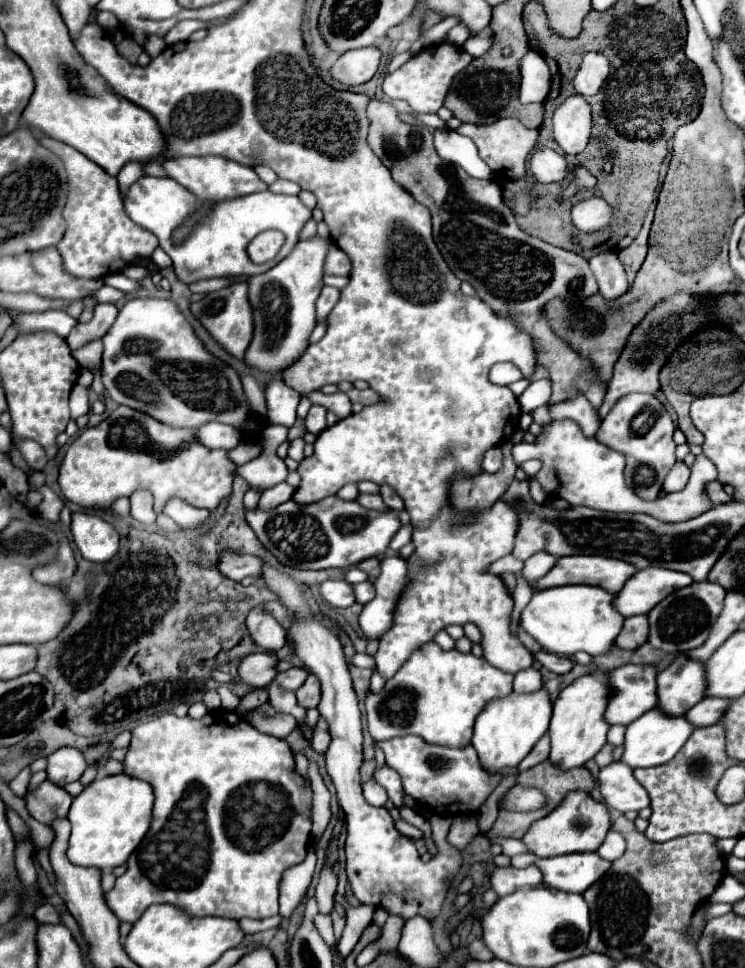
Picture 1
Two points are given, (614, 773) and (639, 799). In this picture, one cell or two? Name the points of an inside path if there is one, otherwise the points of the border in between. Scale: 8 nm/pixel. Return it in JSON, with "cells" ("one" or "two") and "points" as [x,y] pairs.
{"cells":"one","points":[[639,794]]}

